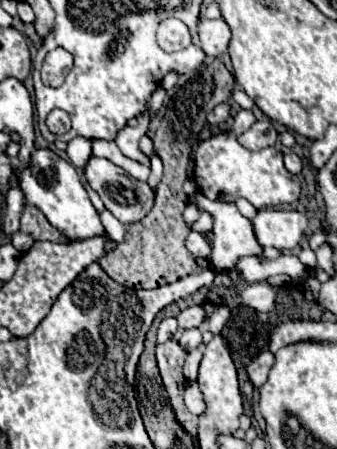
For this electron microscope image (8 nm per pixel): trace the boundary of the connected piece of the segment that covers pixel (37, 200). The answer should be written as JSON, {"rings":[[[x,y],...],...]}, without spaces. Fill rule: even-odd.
{"rings":[[[48,149],[36,151],[30,167],[24,169],[24,173],[20,175],[20,187],[24,191],[26,203],[38,207],[46,215],[50,225],[56,231],[60,231],[60,235],[64,235],[68,241],[84,241],[90,237],[104,235],[100,215],[94,209],[92,201],[88,199],[88,193],[86,193],[78,173],[76,173],[76,169],[68,161],[58,157],[56,153],[52,153]],[[44,175],[46,175],[46,185],[42,185]]]}

